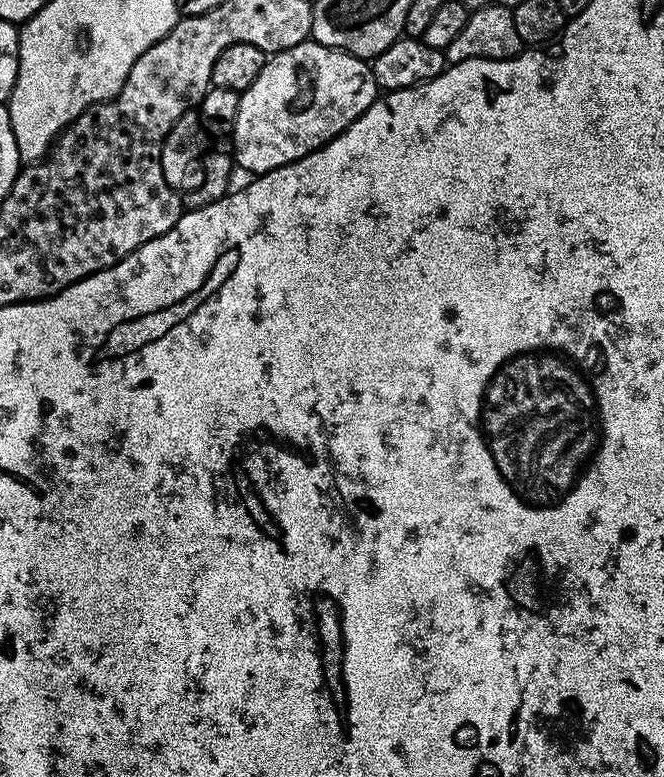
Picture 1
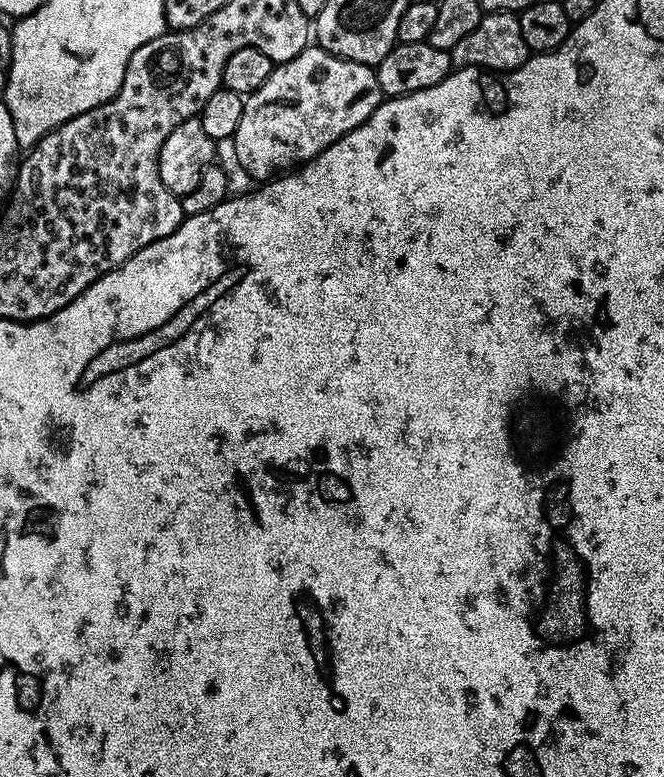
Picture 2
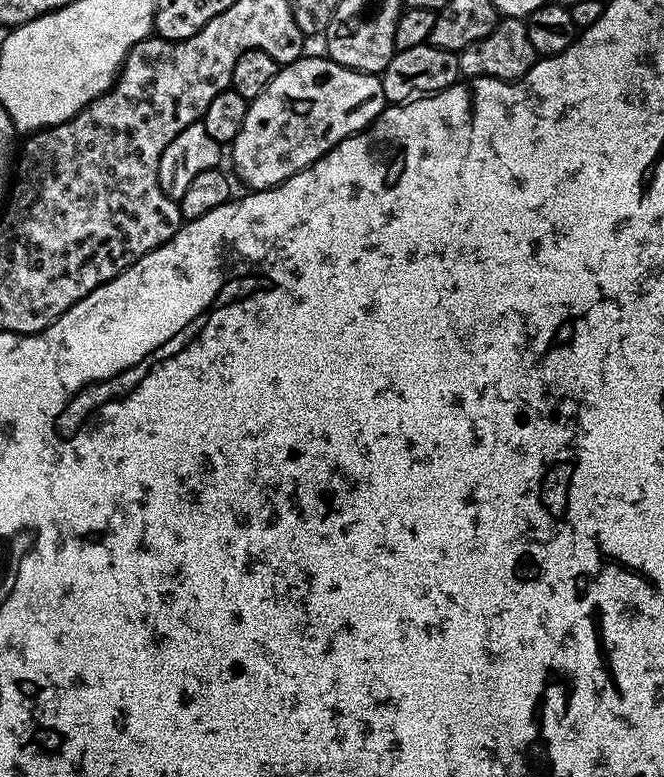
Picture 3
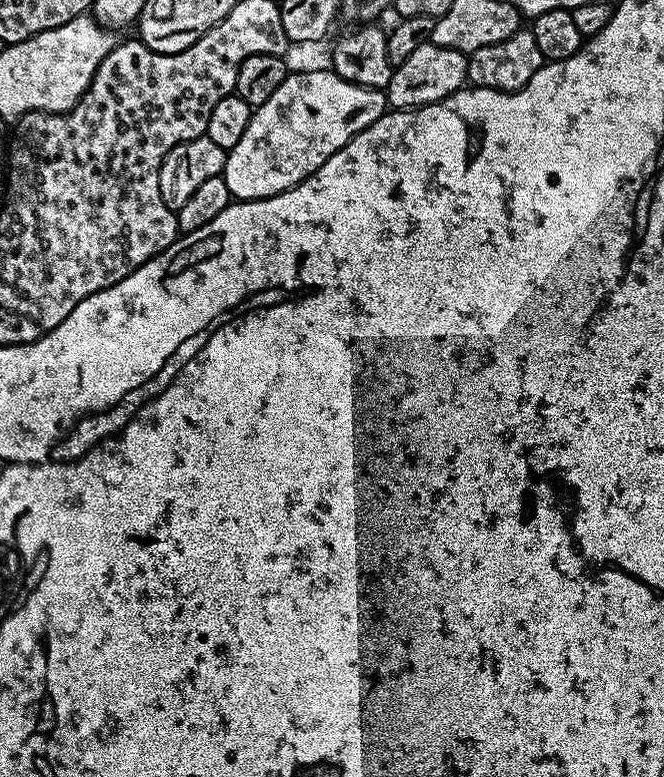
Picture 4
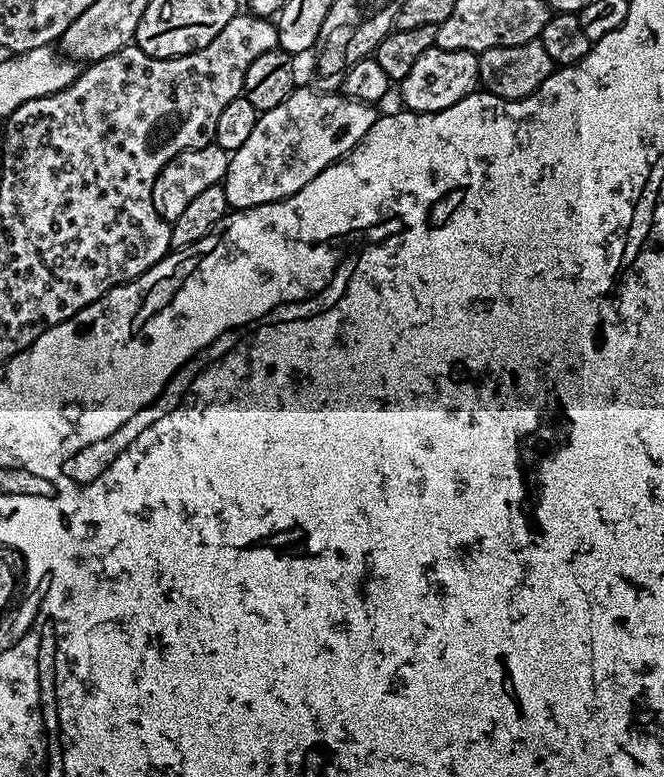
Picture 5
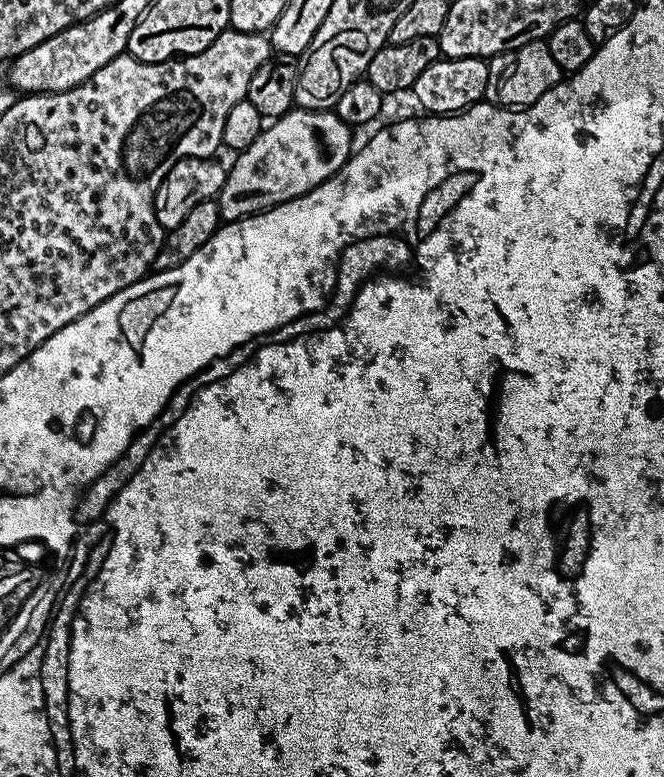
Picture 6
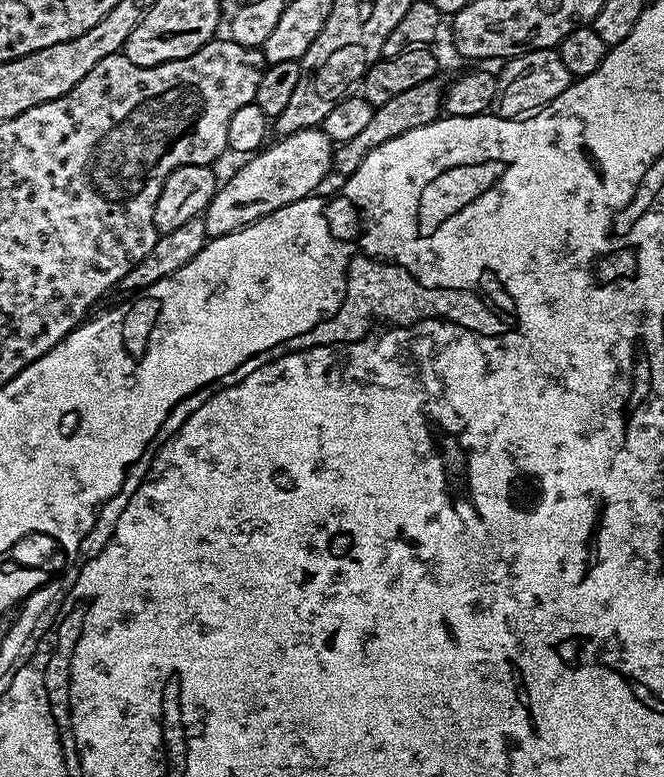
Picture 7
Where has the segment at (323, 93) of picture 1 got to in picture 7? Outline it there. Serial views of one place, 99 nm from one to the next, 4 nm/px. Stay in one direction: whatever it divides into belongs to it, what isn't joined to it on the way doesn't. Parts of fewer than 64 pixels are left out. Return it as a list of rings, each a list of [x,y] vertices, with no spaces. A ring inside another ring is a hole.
[[[320,128],[298,130],[289,136],[279,137],[275,142],[277,144],[269,143],[259,152],[249,155],[245,159],[248,161],[225,184],[223,181],[218,192],[218,205],[224,211],[225,229],[244,228],[282,206],[290,206],[290,202],[313,195],[328,172],[330,176],[333,171],[334,145]]]

